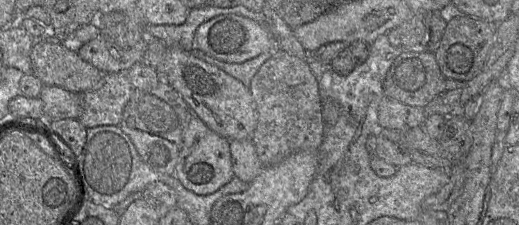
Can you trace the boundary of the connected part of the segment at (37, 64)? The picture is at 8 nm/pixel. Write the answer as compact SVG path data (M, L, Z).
M54 38L37 39L30 53L32 73L44 85L58 86L74 93L84 93L96 89L104 74L83 60L71 42L60 42Z

